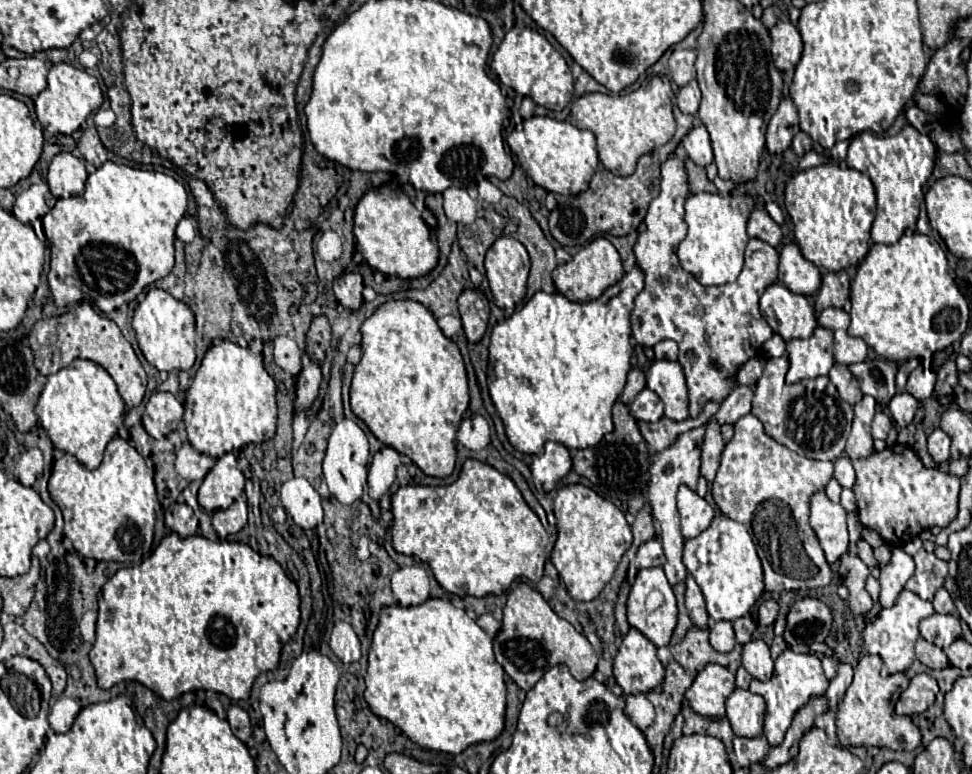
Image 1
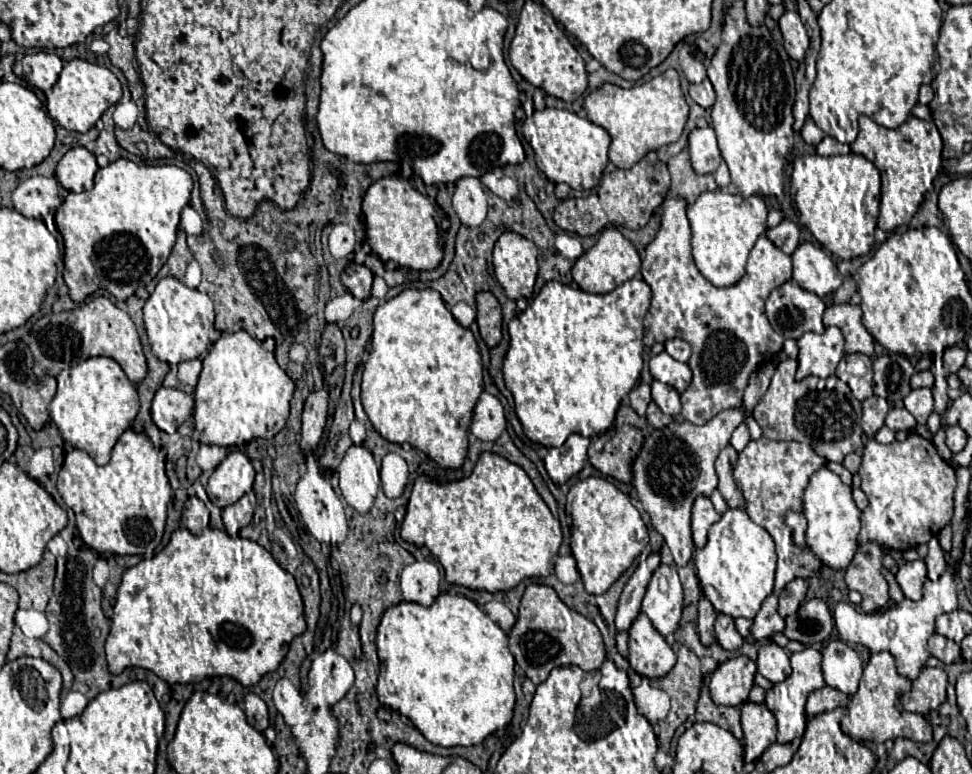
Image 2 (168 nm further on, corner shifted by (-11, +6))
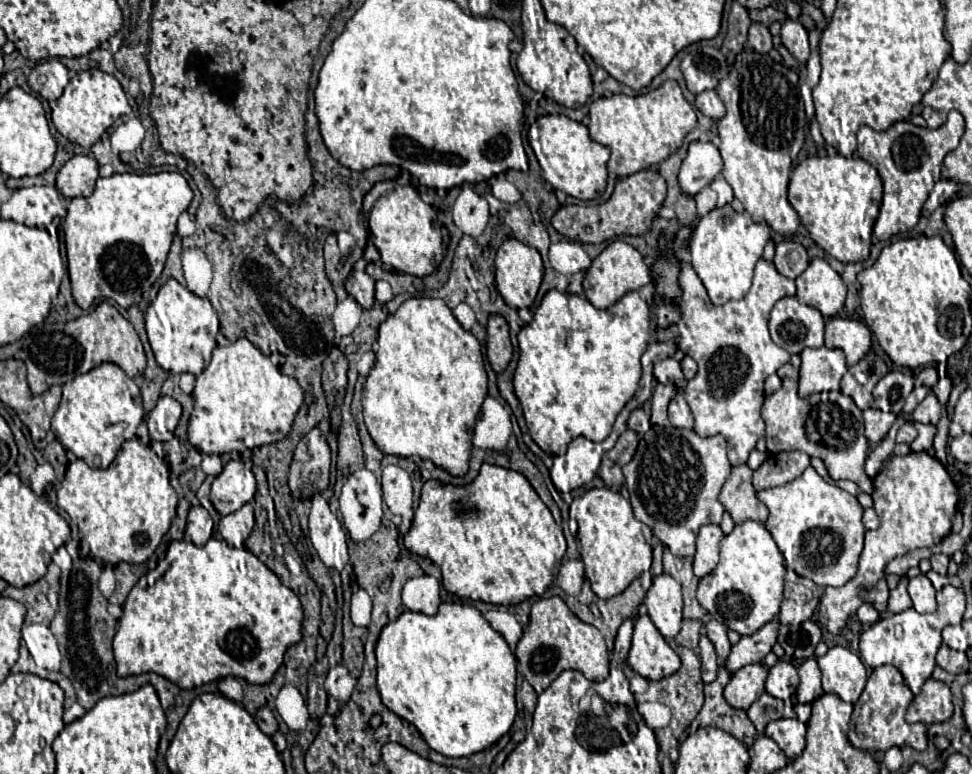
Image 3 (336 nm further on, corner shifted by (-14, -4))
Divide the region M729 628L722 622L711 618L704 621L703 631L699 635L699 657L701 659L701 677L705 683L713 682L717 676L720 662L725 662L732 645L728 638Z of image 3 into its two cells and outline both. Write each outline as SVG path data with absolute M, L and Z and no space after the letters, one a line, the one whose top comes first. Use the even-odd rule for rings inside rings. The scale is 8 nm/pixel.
M706 618L704 621L703 632L705 632L708 638L710 638L710 641L713 642L714 649L716 650L720 662L725 662L728 655L730 655L733 645L728 638L729 628L722 624L722 622Z
M703 631L699 635L699 650L702 681L705 683L713 682L717 676L720 659L718 659L713 642L710 641L710 638Z

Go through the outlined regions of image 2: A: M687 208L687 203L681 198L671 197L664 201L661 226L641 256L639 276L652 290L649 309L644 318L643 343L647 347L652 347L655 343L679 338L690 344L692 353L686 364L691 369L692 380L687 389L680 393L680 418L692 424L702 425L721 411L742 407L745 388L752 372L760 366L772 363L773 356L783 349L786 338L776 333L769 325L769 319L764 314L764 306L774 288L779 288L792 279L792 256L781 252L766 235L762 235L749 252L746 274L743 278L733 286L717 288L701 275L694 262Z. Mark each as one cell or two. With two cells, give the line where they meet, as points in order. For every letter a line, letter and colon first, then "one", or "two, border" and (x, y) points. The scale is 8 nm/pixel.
A: one

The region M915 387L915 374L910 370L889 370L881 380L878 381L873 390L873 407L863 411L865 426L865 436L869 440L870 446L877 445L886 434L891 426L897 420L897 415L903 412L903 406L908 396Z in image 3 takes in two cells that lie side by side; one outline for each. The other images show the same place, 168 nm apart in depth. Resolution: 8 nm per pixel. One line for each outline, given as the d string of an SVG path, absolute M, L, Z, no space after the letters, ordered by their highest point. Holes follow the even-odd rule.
M902 368L889 370L874 387L873 408L899 415L914 387L914 372Z
M871 407L863 411L863 419L865 436L870 446L875 446L886 437L888 430L897 420L897 414L882 412L882 410Z

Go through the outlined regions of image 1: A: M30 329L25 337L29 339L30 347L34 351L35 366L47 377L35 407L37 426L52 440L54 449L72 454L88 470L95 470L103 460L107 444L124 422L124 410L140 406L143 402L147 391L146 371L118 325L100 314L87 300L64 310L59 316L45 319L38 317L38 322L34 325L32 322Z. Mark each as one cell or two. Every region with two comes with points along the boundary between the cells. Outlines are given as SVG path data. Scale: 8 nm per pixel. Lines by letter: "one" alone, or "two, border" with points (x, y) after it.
A: two, border (47, 377), (78, 357), (91, 359), (98, 363), (111, 377), (126, 408)

